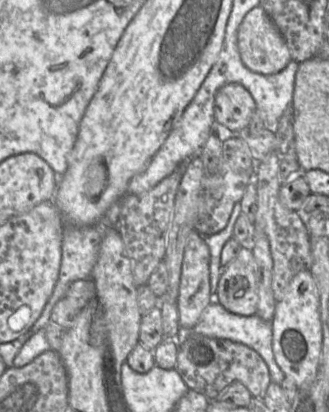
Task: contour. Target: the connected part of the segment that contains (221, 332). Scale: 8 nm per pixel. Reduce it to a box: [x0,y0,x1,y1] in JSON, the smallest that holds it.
[177,301,285,384]

